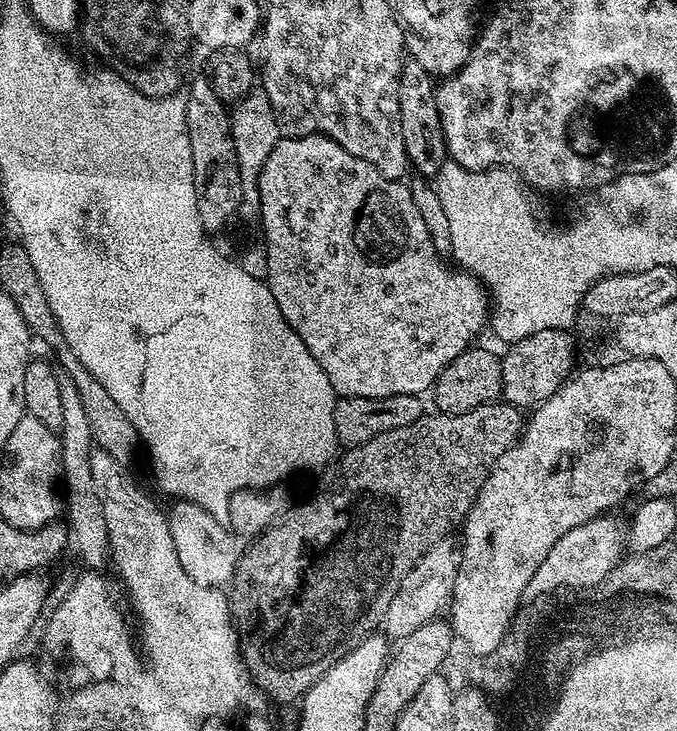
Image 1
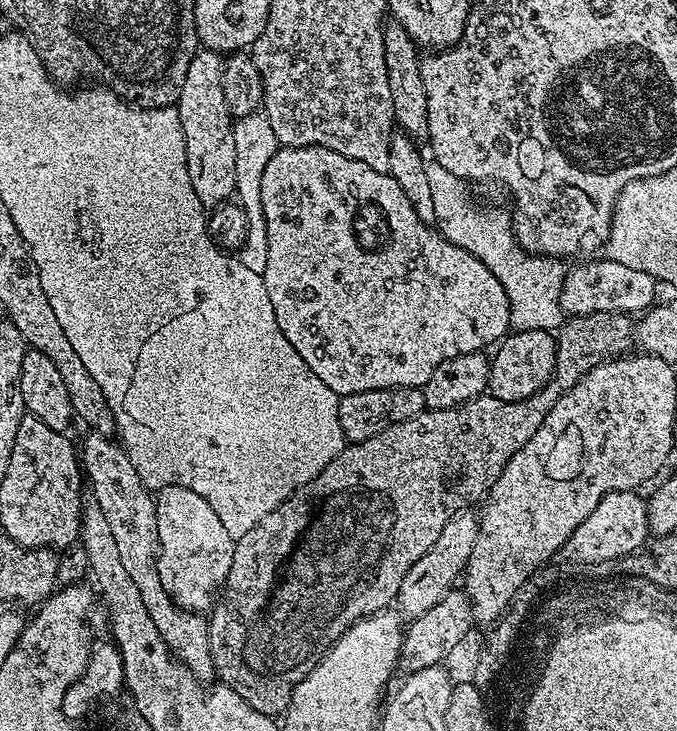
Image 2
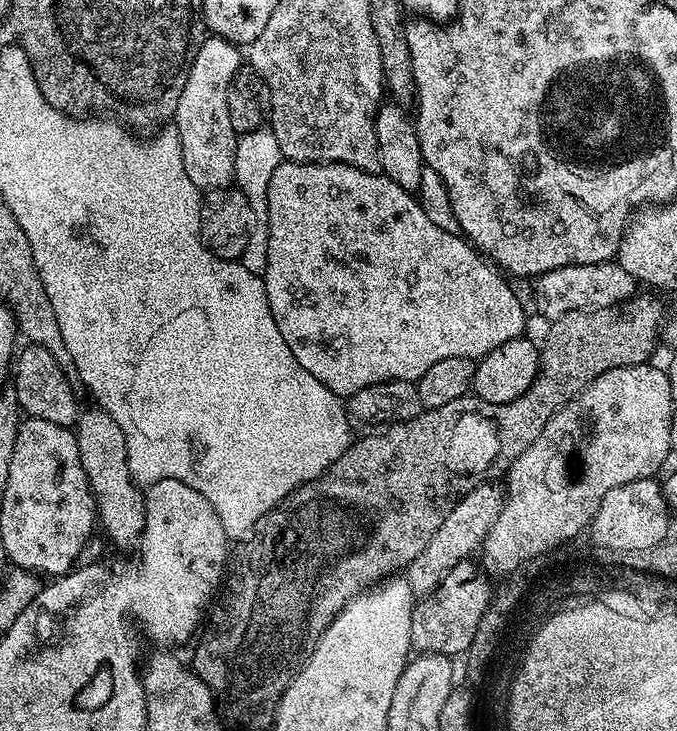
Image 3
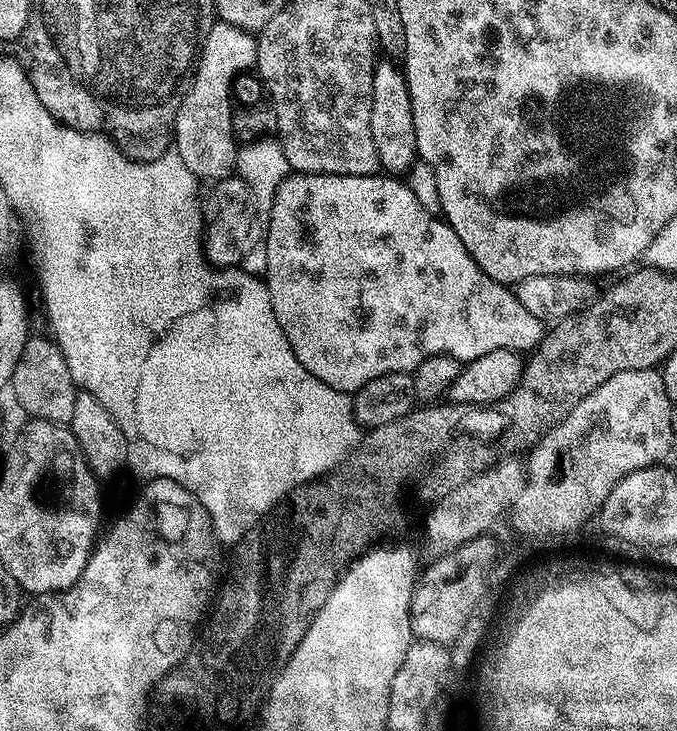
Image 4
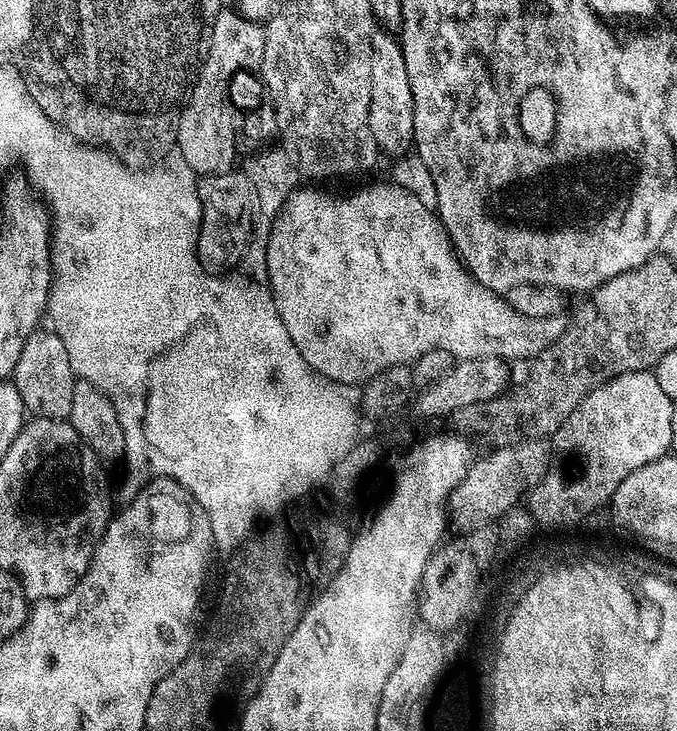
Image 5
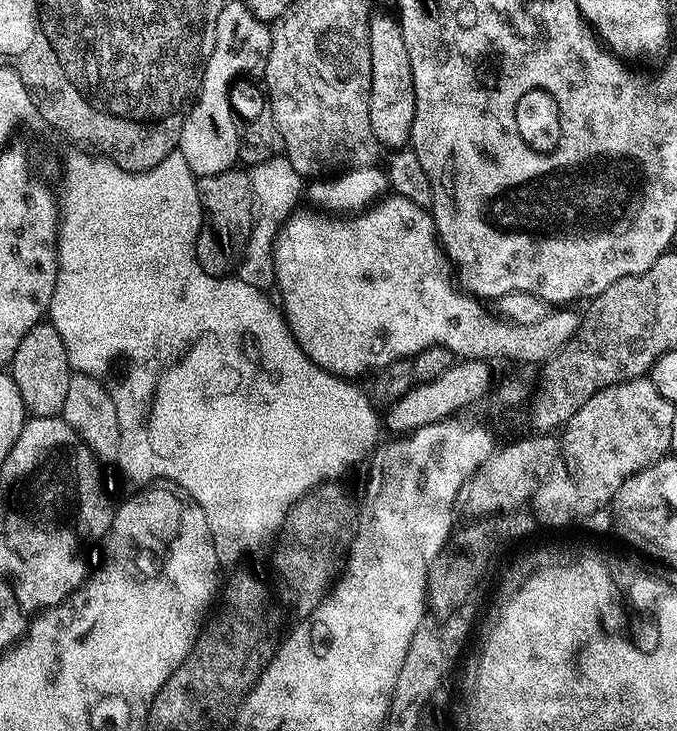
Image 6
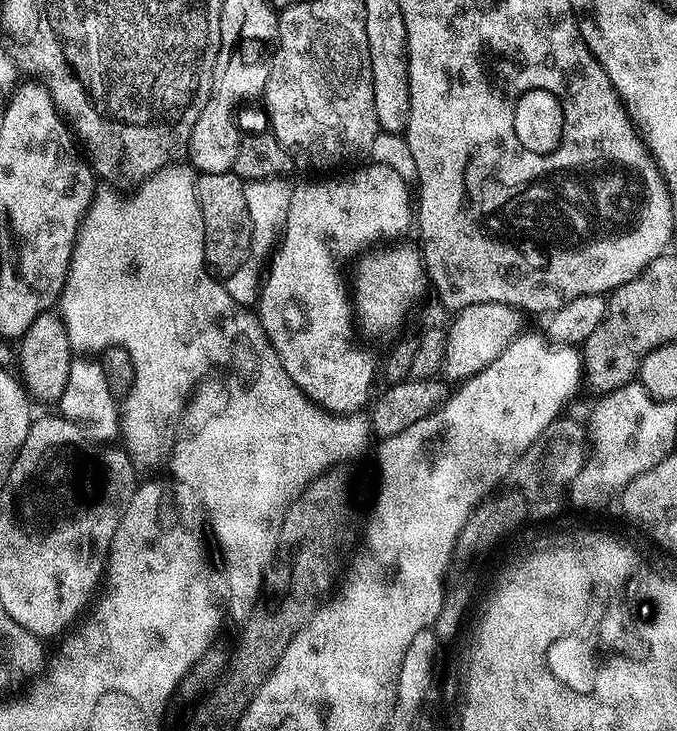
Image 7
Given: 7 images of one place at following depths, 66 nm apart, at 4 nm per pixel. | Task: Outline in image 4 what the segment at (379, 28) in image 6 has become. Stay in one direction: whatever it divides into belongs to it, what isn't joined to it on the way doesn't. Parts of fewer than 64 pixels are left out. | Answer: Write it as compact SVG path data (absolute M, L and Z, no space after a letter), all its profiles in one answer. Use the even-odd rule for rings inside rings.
M377 63L372 79L372 105L370 106L370 134L374 138L374 150L378 150L378 162L388 174L404 174L417 163L414 138L414 114L412 99L404 73L392 64Z

